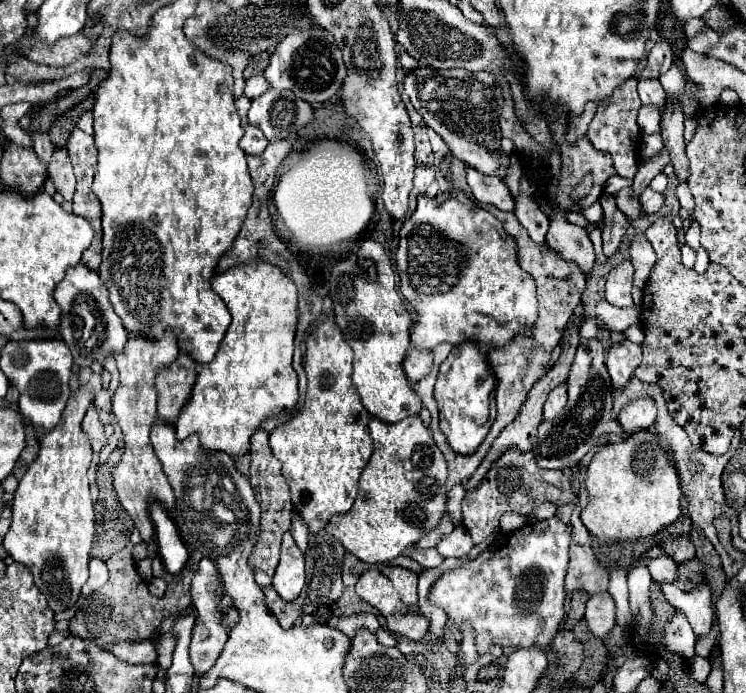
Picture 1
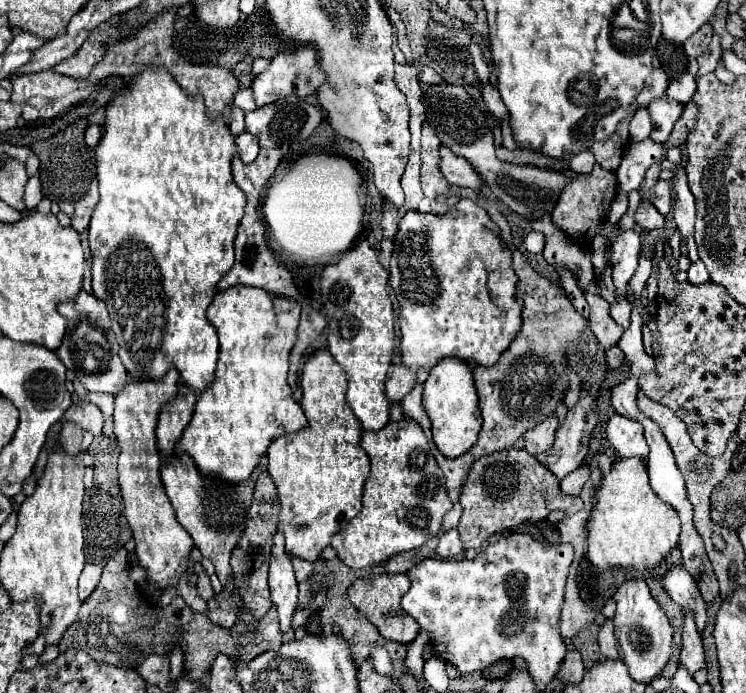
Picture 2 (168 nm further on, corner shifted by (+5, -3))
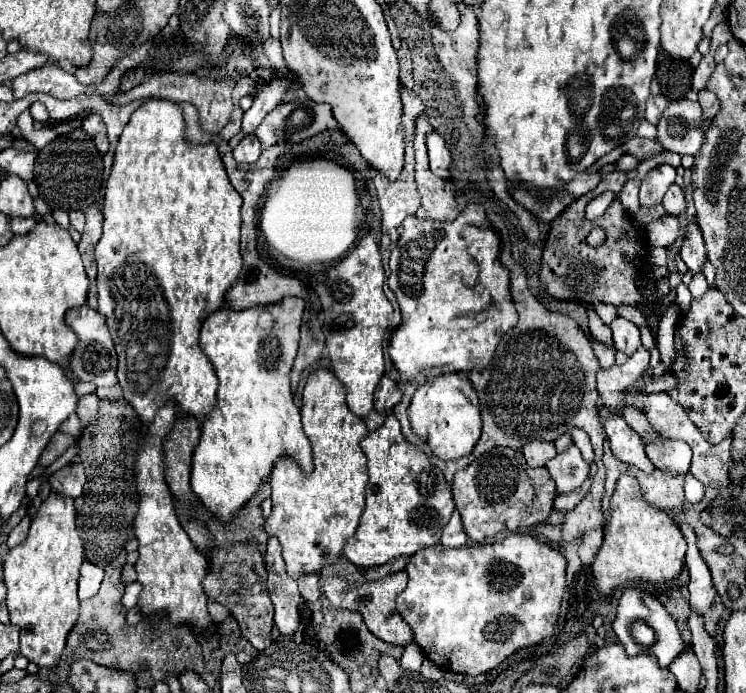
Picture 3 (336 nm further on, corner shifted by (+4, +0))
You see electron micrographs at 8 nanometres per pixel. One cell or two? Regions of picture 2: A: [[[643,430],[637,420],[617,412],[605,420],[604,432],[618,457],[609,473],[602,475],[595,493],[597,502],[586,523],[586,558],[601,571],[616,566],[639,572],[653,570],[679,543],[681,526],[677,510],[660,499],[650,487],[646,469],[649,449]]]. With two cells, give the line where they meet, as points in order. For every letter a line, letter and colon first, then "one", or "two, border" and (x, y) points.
A: two, border (617, 457), (638, 456), (645, 460)

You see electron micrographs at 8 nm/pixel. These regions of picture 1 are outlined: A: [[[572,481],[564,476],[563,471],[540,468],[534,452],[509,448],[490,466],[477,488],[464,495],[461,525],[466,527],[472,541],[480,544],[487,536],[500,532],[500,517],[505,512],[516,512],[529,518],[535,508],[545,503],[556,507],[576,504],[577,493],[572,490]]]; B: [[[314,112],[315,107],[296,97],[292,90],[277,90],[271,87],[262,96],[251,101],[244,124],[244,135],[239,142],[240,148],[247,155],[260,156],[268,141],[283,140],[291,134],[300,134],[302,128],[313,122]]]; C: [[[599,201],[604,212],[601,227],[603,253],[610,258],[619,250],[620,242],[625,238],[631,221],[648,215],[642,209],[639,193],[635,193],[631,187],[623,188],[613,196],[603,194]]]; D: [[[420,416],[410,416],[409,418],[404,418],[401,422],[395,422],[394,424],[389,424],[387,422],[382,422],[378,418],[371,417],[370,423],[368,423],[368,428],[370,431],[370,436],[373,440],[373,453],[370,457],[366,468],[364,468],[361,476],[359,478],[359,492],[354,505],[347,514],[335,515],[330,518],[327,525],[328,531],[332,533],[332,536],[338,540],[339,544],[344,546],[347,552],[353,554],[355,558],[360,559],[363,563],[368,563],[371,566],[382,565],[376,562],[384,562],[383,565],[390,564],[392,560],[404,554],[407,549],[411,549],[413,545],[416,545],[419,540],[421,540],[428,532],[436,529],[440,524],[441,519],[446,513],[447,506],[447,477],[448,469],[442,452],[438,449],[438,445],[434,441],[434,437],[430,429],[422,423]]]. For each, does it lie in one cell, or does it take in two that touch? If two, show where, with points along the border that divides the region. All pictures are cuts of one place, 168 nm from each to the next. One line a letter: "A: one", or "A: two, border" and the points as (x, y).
A: one
B: two, border (246, 123), (249, 122), (257, 127), (269, 140)
C: two, border (613, 196), (616, 206), (631, 220)
D: one

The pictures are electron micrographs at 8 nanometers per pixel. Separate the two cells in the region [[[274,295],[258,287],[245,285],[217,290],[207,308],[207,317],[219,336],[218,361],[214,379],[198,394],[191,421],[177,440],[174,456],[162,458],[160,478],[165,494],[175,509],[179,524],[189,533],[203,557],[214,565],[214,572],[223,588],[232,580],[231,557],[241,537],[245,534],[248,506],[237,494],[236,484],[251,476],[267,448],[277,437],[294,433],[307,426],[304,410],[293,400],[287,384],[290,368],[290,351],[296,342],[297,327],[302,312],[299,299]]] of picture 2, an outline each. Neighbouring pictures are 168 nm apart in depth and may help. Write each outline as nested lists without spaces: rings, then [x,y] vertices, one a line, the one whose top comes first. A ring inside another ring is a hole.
[[[245,285],[233,286],[230,289],[217,290],[215,296],[213,296],[212,303],[207,308],[207,317],[214,328],[217,329],[219,336],[219,352],[218,361],[216,363],[216,371],[214,373],[214,379],[204,391],[198,394],[198,399],[194,407],[194,413],[191,421],[187,424],[187,427],[183,430],[181,438],[177,440],[175,444],[174,454],[176,456],[182,455],[182,453],[188,453],[192,458],[197,468],[205,475],[216,475],[222,479],[229,480],[229,483],[238,484],[240,481],[249,478],[251,472],[256,469],[261,459],[265,458],[267,454],[267,448],[274,439],[277,437],[294,433],[307,426],[307,419],[305,418],[304,410],[299,403],[293,400],[291,387],[287,384],[288,368],[290,368],[290,351],[294,347],[296,342],[297,327],[300,322],[300,313],[302,312],[301,303],[297,303],[299,299],[293,301],[294,298],[287,298],[284,296],[274,295],[258,287],[250,287]]]
[[[188,453],[162,458],[160,478],[165,494],[175,509],[179,524],[189,533],[203,557],[214,565],[214,572],[223,588],[232,580],[231,557],[241,537],[245,534],[248,506],[237,494],[236,484],[216,475],[205,475],[193,462]]]

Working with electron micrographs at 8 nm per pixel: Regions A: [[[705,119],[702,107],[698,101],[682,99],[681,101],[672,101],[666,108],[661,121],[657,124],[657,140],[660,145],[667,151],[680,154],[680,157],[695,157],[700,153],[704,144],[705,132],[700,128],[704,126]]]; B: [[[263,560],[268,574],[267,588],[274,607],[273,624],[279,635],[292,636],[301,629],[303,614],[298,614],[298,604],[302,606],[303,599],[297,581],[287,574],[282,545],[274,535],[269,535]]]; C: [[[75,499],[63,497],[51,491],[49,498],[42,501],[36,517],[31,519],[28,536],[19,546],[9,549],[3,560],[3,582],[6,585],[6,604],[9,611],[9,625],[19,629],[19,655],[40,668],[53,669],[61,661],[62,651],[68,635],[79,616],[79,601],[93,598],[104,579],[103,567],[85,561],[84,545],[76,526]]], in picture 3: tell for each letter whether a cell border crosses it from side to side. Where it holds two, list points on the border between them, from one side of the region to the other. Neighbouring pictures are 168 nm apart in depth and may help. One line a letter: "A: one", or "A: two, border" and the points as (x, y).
A: one
B: one
C: two, border (84, 560), (79, 567), (76, 582), (76, 594), (79, 600)

